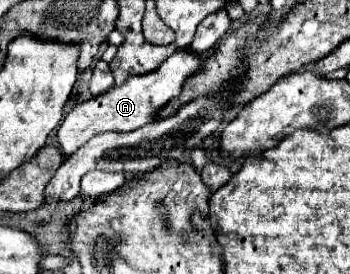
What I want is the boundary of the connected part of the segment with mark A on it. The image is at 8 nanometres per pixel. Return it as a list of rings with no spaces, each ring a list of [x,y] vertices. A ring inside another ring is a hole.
[[[182,49],[170,55],[156,71],[128,77],[128,81],[122,87],[112,87],[108,93],[96,99],[76,103],[58,129],[58,141],[64,151],[64,157],[70,157],[76,149],[86,145],[94,135],[102,135],[108,131],[130,131],[146,125],[146,121],[154,121],[158,109],[162,109],[166,101],[170,101],[182,91],[186,77],[196,73],[200,65],[202,65],[200,55],[192,53],[190,49]]]

